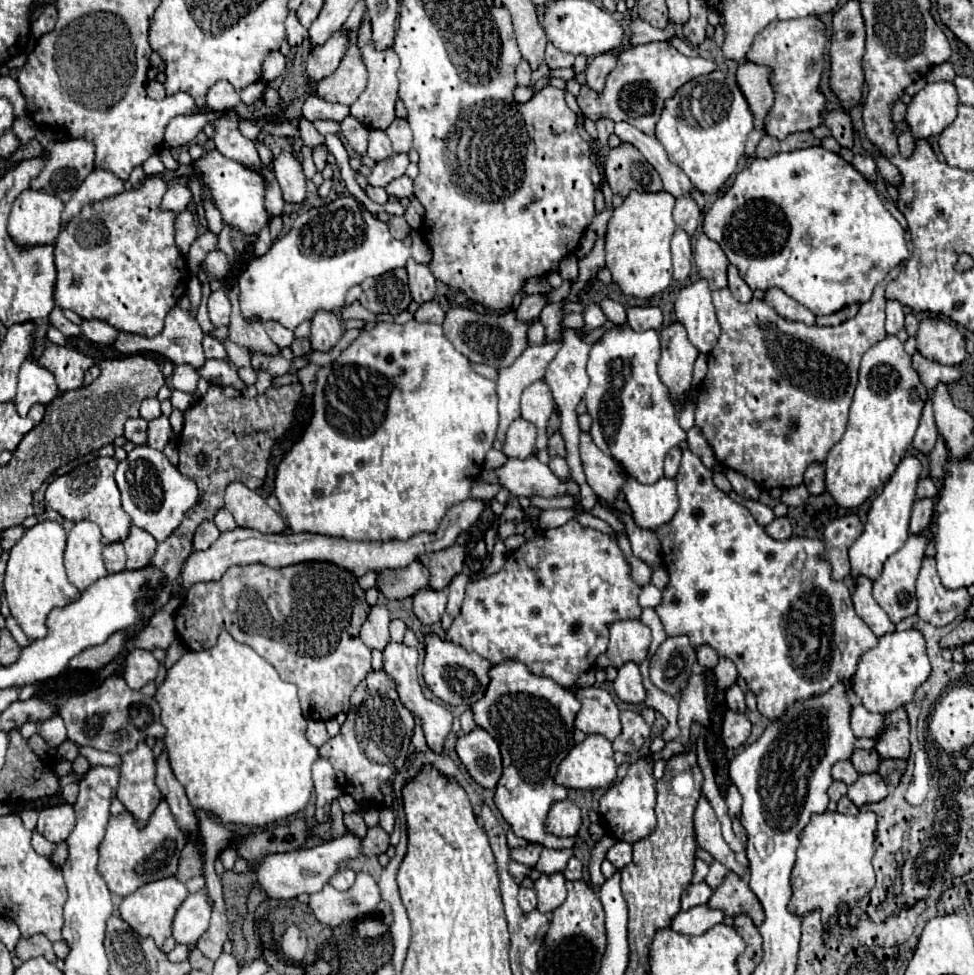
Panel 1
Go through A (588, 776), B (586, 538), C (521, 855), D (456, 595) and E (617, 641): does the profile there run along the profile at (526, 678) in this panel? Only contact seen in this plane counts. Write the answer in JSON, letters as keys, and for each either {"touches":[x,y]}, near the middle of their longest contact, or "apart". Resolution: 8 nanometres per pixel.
{"A":{"touches":[557,769]},"B":{"touches":[531,672]},"C":{"touches":[537,842]},"D":"apart","E":"apart"}

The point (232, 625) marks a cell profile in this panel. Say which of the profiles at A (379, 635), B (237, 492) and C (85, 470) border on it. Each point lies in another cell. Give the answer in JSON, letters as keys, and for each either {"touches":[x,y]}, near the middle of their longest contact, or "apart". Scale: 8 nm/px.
{"A":{"touches":[361,627]},"B":"apart","C":"apart"}

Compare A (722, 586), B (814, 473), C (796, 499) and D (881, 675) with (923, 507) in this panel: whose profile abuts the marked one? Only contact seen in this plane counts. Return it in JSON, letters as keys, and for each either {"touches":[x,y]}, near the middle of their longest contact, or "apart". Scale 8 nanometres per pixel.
{"A":"apart","B":"apart","C":"apart","D":"apart"}

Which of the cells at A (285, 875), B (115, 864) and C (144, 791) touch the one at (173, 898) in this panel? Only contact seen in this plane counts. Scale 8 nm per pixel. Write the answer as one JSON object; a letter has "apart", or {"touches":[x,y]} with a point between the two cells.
{"A":"apart","B":{"touches":[145,884]},"C":"apart"}

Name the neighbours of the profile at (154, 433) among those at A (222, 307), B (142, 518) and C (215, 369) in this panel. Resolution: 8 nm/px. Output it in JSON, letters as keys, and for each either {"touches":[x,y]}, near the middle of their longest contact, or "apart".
{"A":"apart","B":{"touches":[153,448]},"C":"apart"}

